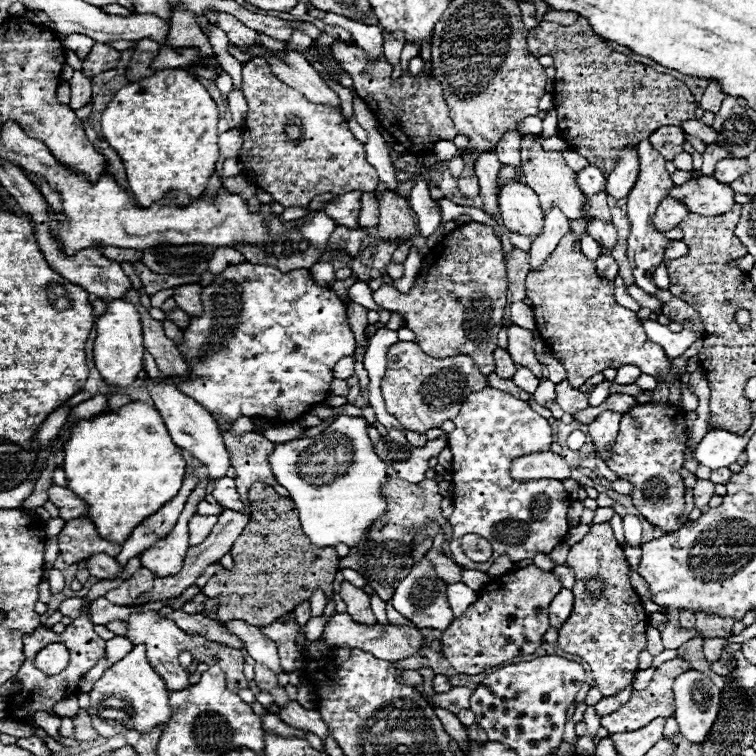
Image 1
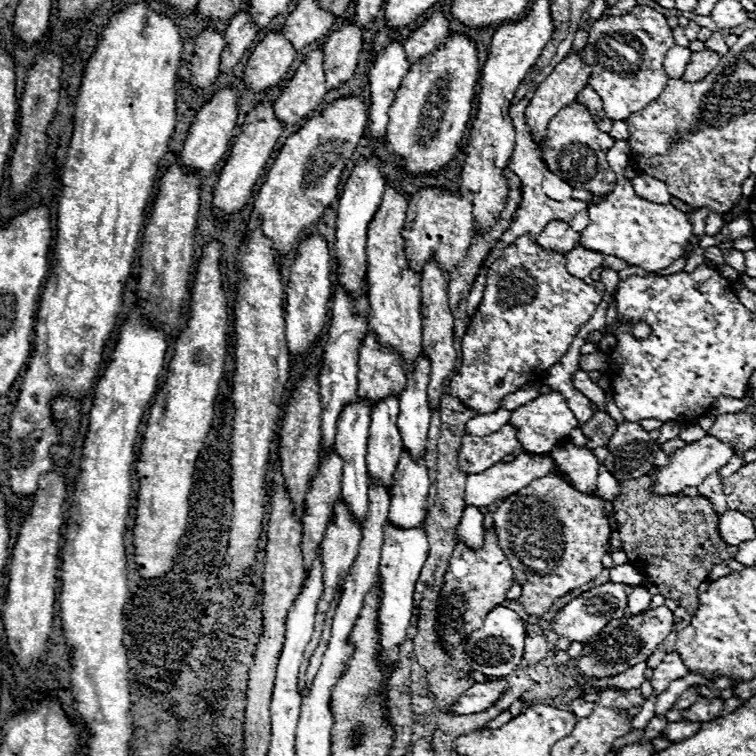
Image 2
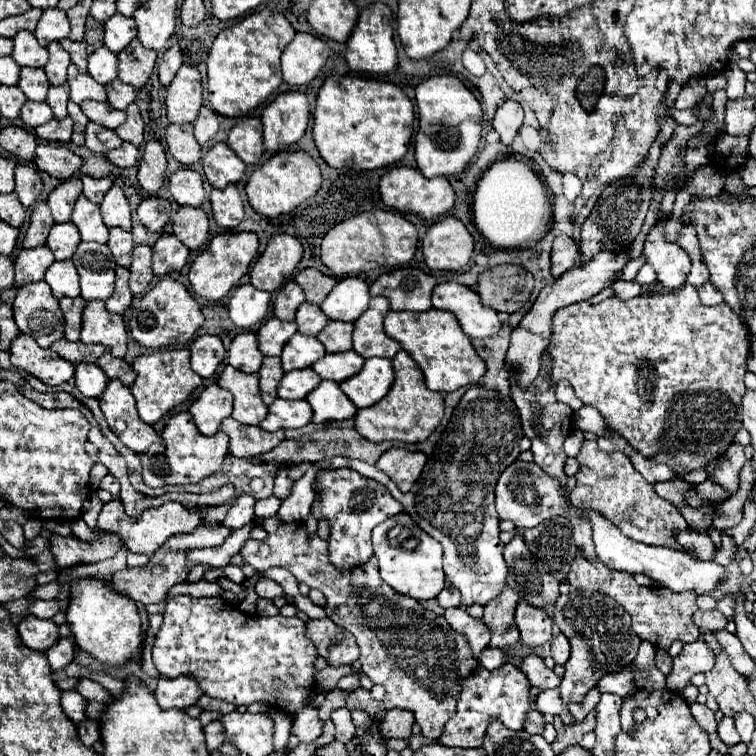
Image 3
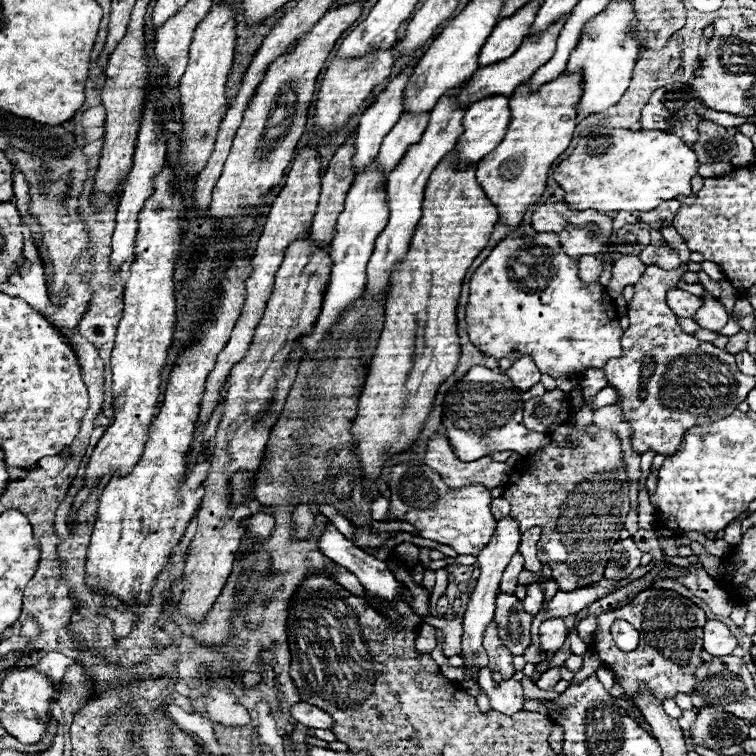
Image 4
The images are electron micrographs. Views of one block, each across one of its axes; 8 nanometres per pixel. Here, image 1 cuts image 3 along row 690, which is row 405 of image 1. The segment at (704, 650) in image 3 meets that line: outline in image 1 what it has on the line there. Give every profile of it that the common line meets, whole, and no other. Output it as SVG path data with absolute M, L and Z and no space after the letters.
M568 232L546 264L528 272L526 278L526 296L532 300L538 334L554 352L556 360L566 368L566 380L574 388L580 388L588 378L606 368L634 364L642 374L666 374L670 386L668 402L680 406L682 384L674 380L666 352L660 344L648 340L636 312L614 300L614 288L614 282L600 280L596 264L582 254L576 234Z

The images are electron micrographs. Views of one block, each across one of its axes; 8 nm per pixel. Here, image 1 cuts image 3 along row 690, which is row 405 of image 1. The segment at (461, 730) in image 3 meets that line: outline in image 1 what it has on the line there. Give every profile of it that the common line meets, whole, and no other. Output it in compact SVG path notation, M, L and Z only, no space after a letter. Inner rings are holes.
M486 386L464 400L452 422L456 426L448 434L448 446L454 454L454 514L450 518L450 524L454 526L454 536L450 540L452 558L462 568L486 572L498 556L508 556L512 562L520 562L534 558L538 552L550 554L568 532L566 514L572 502L568 492L562 482L552 478L520 482L510 476L510 466L516 458L550 450L554 432L548 420L536 414L526 400L518 400L508 392ZM470 532L480 534L492 544L494 552L488 562L468 560L462 552L460 536Z

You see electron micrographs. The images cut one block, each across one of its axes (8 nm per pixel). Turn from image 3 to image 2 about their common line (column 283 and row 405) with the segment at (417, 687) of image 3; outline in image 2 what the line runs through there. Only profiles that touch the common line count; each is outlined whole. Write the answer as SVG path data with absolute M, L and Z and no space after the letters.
M560 392L542 394L536 400L516 408L511 412L510 422L514 426L518 426L518 436L520 436L520 442L524 444L526 452L534 452L534 454L550 452L556 446L556 442L568 438L572 428L578 428L578 420L572 414L572 410L568 408L568 402Z

